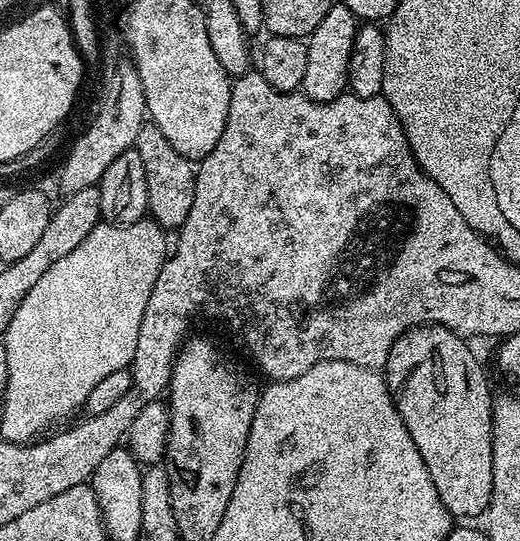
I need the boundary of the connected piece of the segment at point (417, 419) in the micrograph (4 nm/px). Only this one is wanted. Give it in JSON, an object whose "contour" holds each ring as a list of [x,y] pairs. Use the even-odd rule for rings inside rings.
{"contour":[[[423,325],[421,327],[411,327],[404,332],[400,338],[390,346],[388,361],[384,368],[384,378],[390,387],[390,395],[394,399],[396,409],[416,445],[420,449],[420,457],[424,457],[424,465],[428,465],[428,474],[432,476],[432,485],[436,485],[436,493],[440,493],[440,501],[449,509],[451,516],[460,518],[462,521],[474,521],[474,518],[485,516],[486,508],[490,506],[492,497],[492,425],[494,424],[494,401],[495,392],[490,392],[490,383],[486,380],[486,371],[478,364],[478,359],[474,356],[474,351],[469,347],[467,340],[461,335],[452,333],[447,327],[435,327],[433,325]]]}

